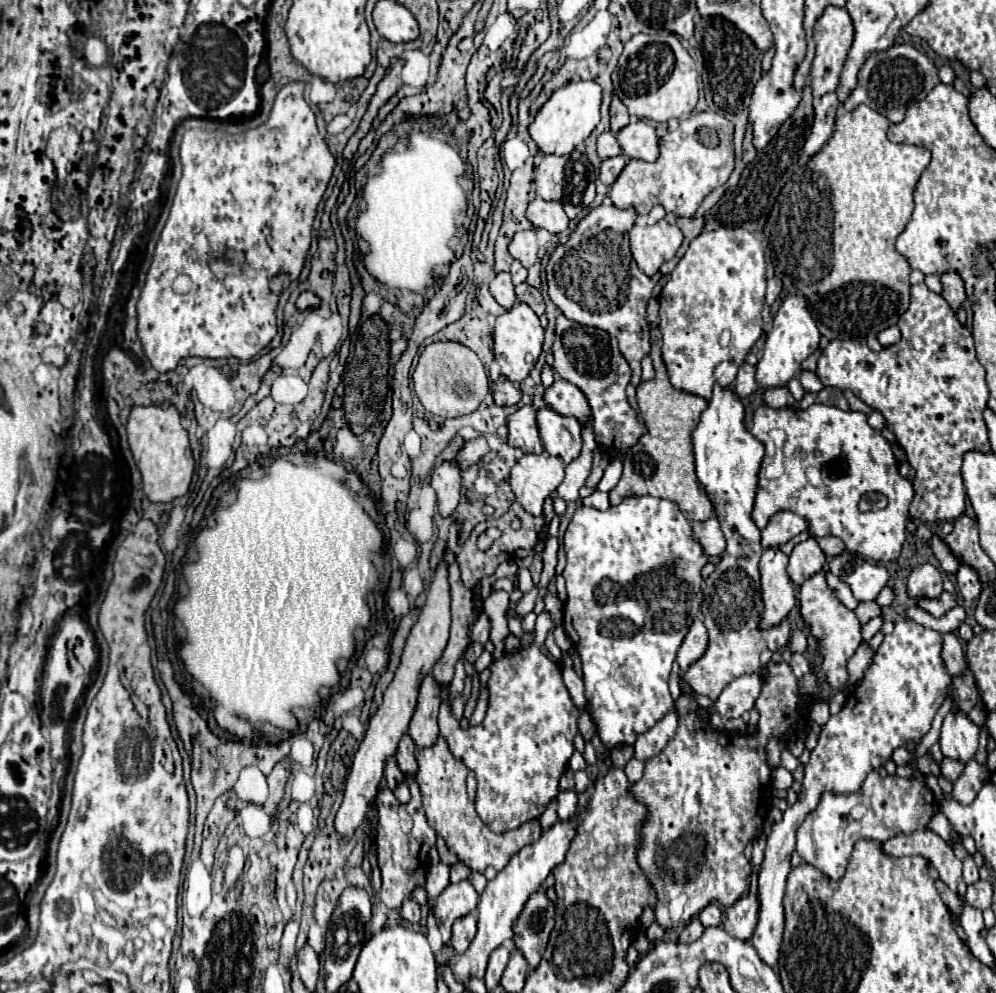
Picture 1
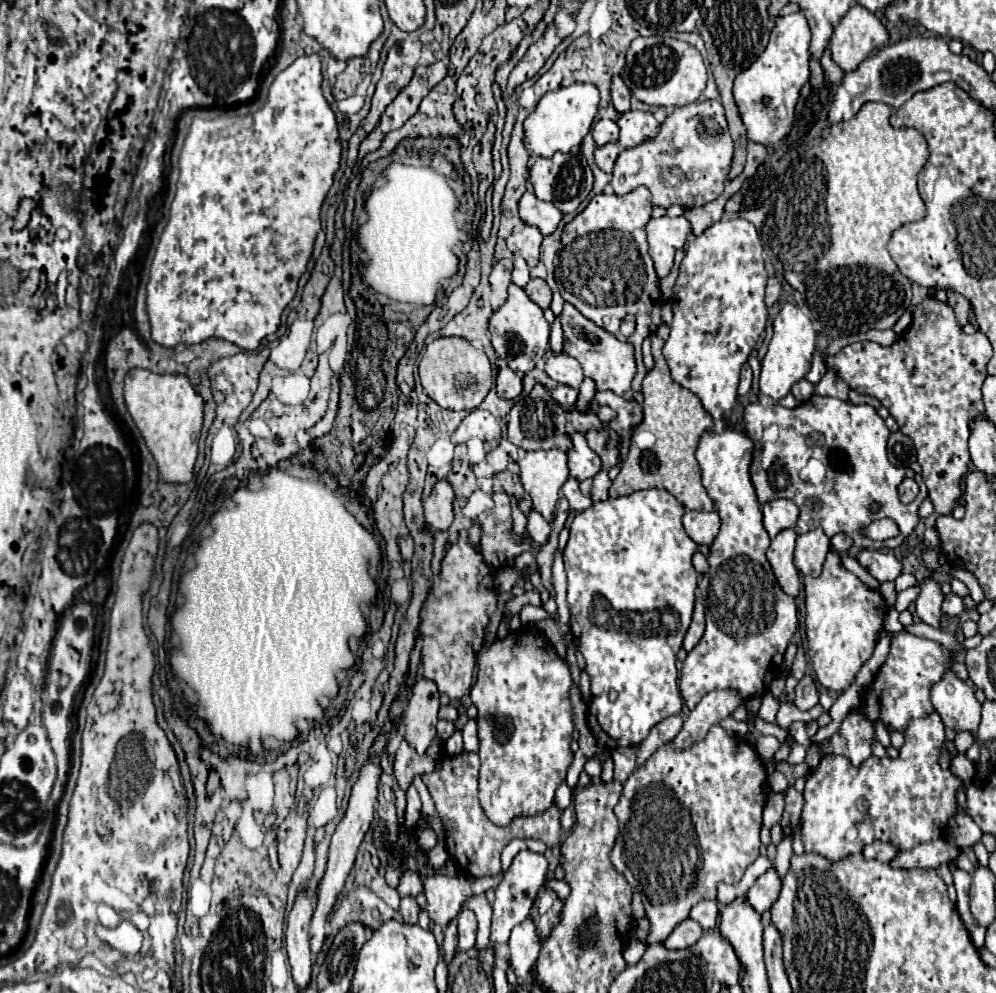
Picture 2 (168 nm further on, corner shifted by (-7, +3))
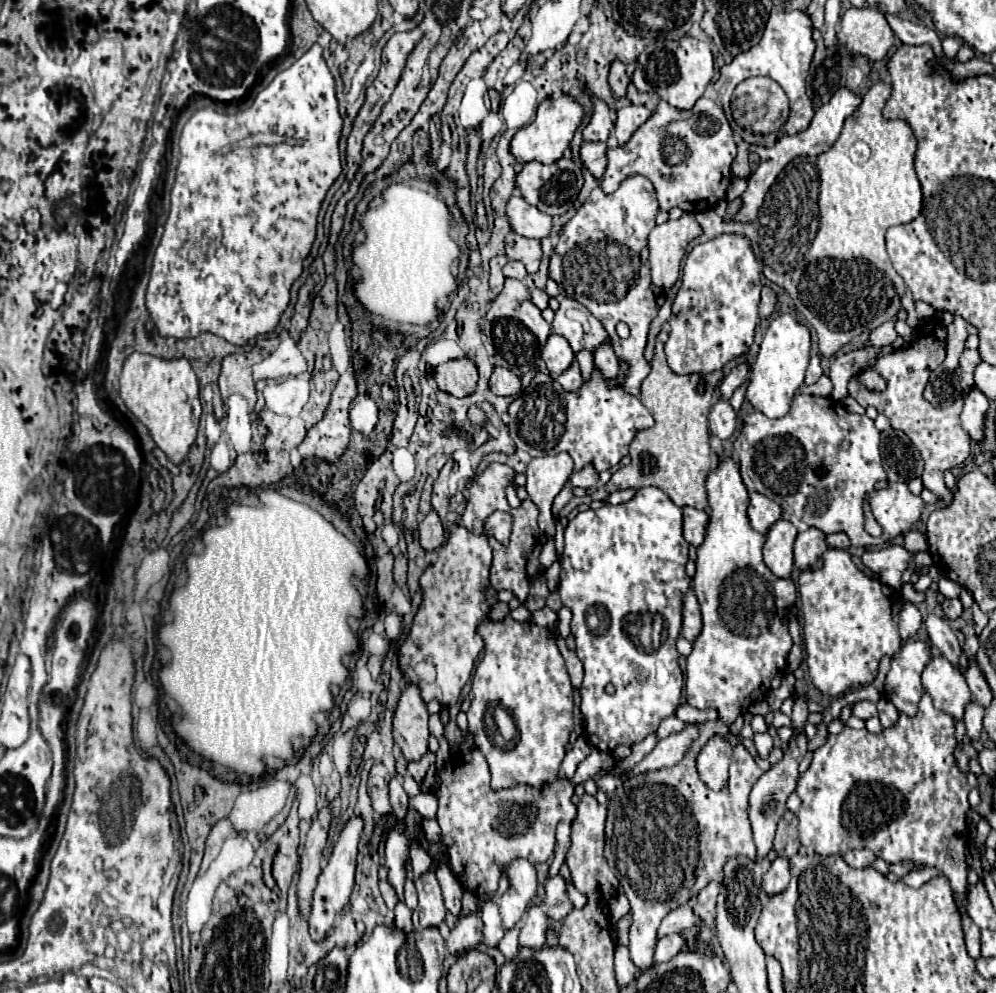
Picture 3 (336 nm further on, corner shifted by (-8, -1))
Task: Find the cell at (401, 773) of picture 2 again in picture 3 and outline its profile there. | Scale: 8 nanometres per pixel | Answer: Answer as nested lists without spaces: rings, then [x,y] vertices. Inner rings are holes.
[[[398,776],[390,780],[390,802],[392,802],[392,812],[402,820],[408,812],[408,794],[404,792],[404,786]]]

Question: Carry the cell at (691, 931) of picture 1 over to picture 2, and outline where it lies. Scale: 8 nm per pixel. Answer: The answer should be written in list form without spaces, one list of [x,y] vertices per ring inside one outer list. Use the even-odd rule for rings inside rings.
[[[683,920],[677,924],[677,928],[669,934],[669,938],[663,942],[669,950],[683,950],[693,946],[703,934],[703,928],[695,920]]]

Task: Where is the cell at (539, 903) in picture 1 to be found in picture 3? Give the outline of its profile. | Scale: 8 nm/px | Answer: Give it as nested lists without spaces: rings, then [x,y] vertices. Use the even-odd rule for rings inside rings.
[[[554,876],[545,884],[544,906],[552,920],[564,920],[572,910],[572,904],[566,896],[566,880],[562,876]]]

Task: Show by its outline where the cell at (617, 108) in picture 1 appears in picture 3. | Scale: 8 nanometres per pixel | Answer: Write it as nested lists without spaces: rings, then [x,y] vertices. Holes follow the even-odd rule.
[[[612,62],[610,66],[610,76],[608,76],[608,84],[612,88],[612,94],[614,98],[624,98],[626,96],[626,88],[630,84],[628,76],[626,76],[626,68],[622,62]]]

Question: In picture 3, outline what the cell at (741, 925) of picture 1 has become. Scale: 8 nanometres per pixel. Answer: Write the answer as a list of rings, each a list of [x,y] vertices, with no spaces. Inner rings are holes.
[[[776,858],[772,862],[772,866],[770,866],[770,870],[762,878],[762,892],[764,892],[764,896],[782,894],[788,888],[788,880],[790,880],[788,860],[786,858]]]

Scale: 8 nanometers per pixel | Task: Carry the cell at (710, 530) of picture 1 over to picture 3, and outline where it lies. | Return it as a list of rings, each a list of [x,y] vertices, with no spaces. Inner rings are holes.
[[[682,508],[684,512],[684,538],[692,546],[700,546],[706,536],[706,526],[708,526],[708,514],[698,508]]]

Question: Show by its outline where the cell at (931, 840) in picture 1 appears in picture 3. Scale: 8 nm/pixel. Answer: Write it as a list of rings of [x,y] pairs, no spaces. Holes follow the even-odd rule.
[[[862,848],[862,850],[850,850],[850,852],[846,852],[842,858],[852,868],[866,868],[866,866],[870,866],[876,860],[876,854],[870,852],[868,848]]]

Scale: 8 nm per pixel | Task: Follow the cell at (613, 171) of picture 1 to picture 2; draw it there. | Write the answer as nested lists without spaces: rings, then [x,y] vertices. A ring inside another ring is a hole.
[[[609,142],[609,144],[605,144],[605,146],[597,146],[597,148],[595,148],[595,164],[597,164],[603,172],[611,174],[619,152],[621,152],[621,146],[619,146],[617,142]]]

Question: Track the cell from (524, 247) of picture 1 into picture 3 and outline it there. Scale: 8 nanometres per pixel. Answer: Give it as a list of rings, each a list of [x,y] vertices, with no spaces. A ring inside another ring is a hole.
[[[510,232],[506,236],[506,256],[510,260],[520,260],[528,274],[534,274],[542,260],[542,246],[538,240],[530,240],[524,236],[518,236],[516,232]]]

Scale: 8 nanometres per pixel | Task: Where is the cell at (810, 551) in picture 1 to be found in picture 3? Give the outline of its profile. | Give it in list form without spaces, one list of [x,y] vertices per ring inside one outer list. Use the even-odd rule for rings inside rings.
[[[808,528],[800,532],[794,544],[794,566],[798,570],[814,570],[822,564],[822,554],[826,552],[826,534],[818,528]]]

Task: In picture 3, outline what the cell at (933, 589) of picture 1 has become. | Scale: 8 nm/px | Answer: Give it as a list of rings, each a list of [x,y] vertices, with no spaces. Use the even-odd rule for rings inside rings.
[[[928,614],[924,620],[926,628],[928,628],[928,636],[932,640],[932,644],[958,668],[958,656],[960,656],[960,644],[950,628],[950,624],[942,618],[938,618],[936,614]]]

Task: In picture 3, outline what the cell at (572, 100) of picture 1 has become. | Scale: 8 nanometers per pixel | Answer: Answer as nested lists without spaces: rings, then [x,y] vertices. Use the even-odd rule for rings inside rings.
[[[562,96],[558,100],[546,98],[538,106],[536,120],[516,132],[516,136],[510,142],[510,152],[520,162],[536,160],[536,162],[542,162],[542,164],[554,164],[570,148],[570,142],[574,138],[574,132],[582,124],[582,118],[584,118],[584,106],[578,104],[572,96]]]

